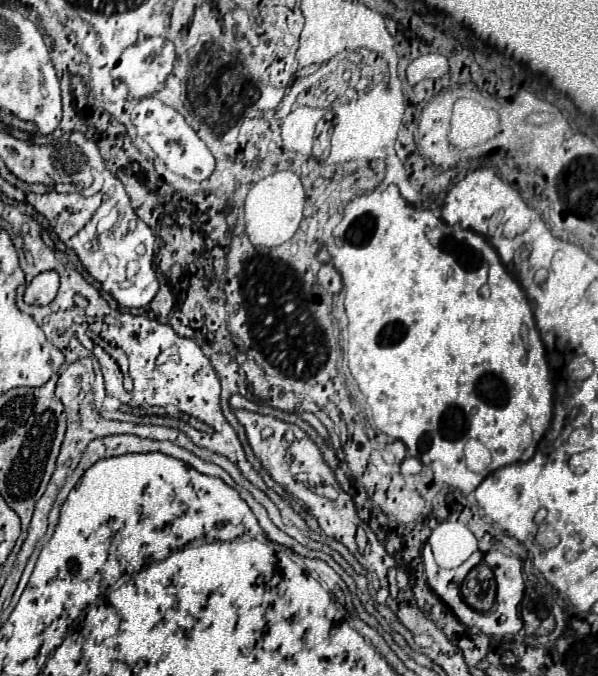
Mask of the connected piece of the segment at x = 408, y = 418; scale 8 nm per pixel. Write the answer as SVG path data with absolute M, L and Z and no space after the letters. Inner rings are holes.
M388 185L384 191L376 189L372 193L364 193L360 197L352 199L344 209L342 221L334 229L334 237L336 237L336 247L334 247L332 265L342 275L344 309L348 315L348 367L350 367L354 381L358 383L360 391L364 393L364 397L372 409L376 427L382 433L386 433L388 437L402 441L406 445L406 453L410 457L416 457L426 467L430 467L434 471L434 481L456 487L462 493L472 493L488 473L492 473L504 465L532 459L538 441L542 439L542 435L546 433L546 429L552 421L554 383L552 383L552 373L550 373L550 367L546 361L544 345L542 345L540 335L538 335L536 325L534 325L534 315L532 315L532 307L528 303L528 297L526 297L524 289L520 287L520 283L504 269L496 249L482 235L478 235L470 229L450 227L442 219L432 215L430 209L416 209L410 201L406 201L400 195L396 185ZM426 227L430 227L430 229L436 227L442 231L442 239L436 245L430 243L430 239L426 237ZM522 327L528 329L528 339L526 339L528 347L526 347L524 337L522 337ZM468 439L480 439L488 447L488 451L492 453L492 463L482 473L470 473L466 469L462 451L464 451L464 445Z

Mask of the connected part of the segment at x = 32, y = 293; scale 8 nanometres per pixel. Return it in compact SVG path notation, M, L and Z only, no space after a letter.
M44 271L38 277L34 277L32 283L28 285L24 293L24 301L28 305L48 305L56 297L58 287L60 287L60 281L56 271Z

